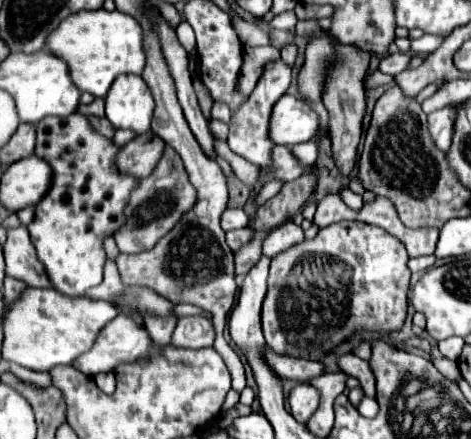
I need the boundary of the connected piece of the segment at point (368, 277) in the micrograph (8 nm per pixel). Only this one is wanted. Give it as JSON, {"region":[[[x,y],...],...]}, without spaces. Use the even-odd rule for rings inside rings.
{"region":[[[359,221],[327,225],[313,239],[303,239],[275,255],[263,305],[267,345],[275,353],[319,361],[353,333],[399,331],[409,307],[407,291],[411,275],[407,261],[405,245],[397,237],[377,225]],[[289,289],[291,295],[283,295]]]}

